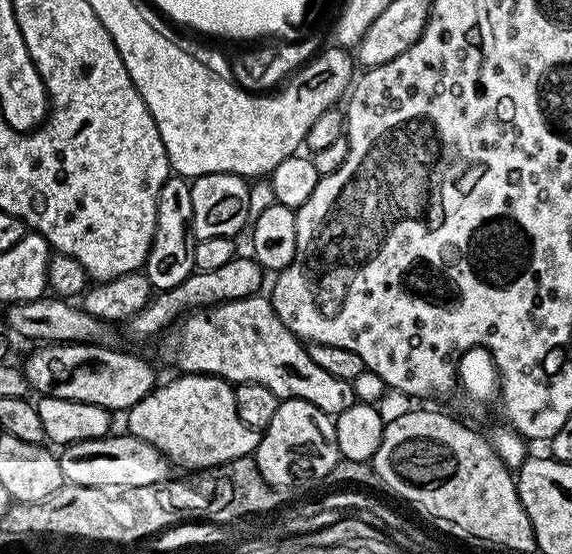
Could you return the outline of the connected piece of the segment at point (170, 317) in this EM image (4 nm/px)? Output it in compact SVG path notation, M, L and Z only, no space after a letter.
M237 256L234 260L215 268L212 272L194 271L186 280L182 281L175 288L158 291L148 302L145 309L142 309L137 316L128 318L122 327L125 335L145 336L160 335L166 329L173 326L182 317L183 313L193 309L202 309L205 306L231 302L233 299L254 297L265 277L261 265L252 257Z

